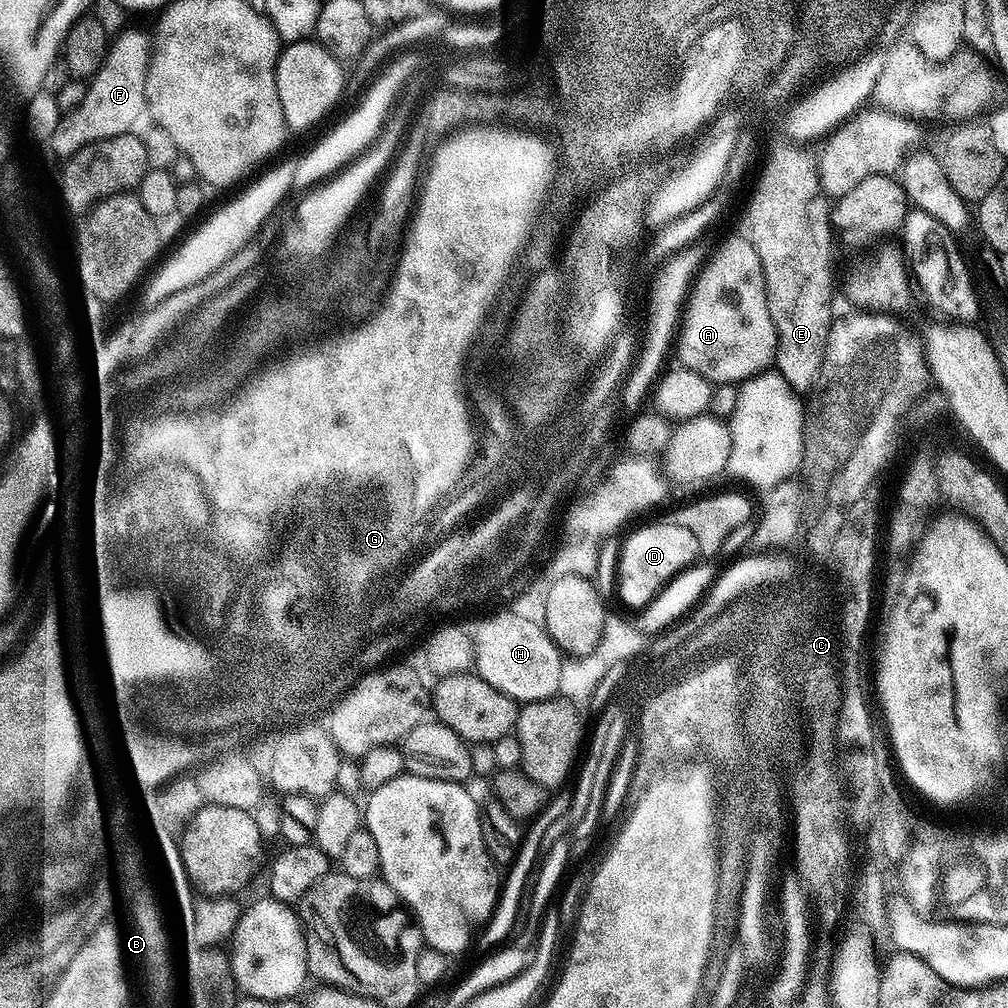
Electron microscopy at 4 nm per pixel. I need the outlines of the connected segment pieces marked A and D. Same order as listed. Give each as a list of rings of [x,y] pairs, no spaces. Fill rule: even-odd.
[[[744,235],[732,236],[729,240],[722,241],[720,249],[707,257],[698,275],[700,277],[697,278],[696,285],[691,285],[688,293],[678,343],[674,348],[675,355],[680,355],[679,363],[702,374],[713,385],[739,385],[762,372],[769,371],[776,359],[776,327],[774,318],[770,318],[770,302],[762,262],[751,239]]]
[[[670,520],[638,529],[627,538],[620,556],[618,592],[628,608],[641,610],[677,573],[693,565],[701,555],[698,540],[684,526],[674,526]]]

